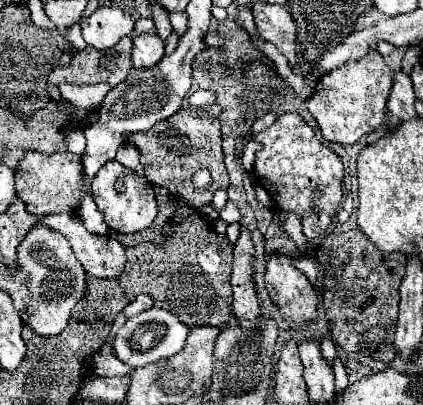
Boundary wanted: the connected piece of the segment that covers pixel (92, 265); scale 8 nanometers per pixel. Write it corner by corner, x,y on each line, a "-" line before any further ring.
48,214
42,224
68,238
76,258
88,274
96,278
116,278
122,274
126,264
124,246
114,238
88,232
78,214

